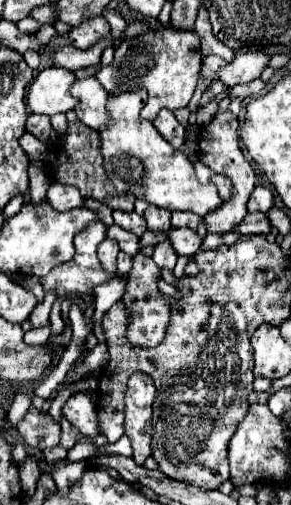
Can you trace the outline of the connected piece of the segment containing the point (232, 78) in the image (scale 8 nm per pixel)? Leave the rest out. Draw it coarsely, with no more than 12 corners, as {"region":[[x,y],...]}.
{"region":[[264,52],[236,54],[216,72],[228,88],[256,80],[268,62]]}

